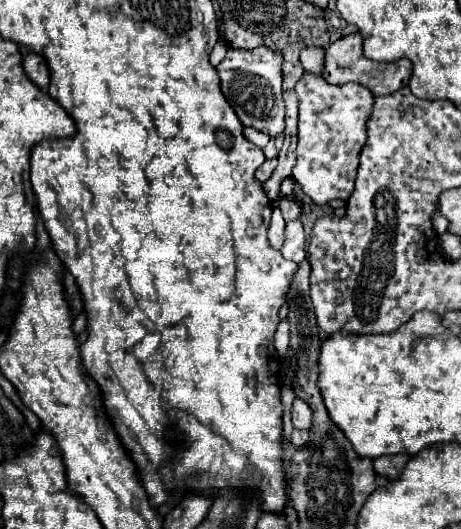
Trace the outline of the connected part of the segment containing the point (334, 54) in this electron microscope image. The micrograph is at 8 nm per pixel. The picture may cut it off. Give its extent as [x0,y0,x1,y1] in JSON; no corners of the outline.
[323,34,413,96]

